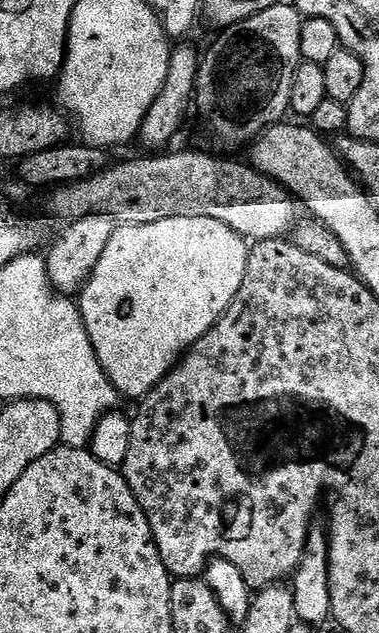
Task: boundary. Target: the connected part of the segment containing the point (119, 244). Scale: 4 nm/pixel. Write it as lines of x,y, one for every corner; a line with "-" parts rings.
167,217
163,221
151,221
147,225
130,223
128,225
118,226
117,232
107,241
107,249
103,249
103,257
99,257
99,265
91,273
91,277
86,281
85,288
79,293
79,310
85,328
87,337
91,337
91,345
95,349
95,357
99,357
99,365
103,365
103,373
113,382
113,388
117,391
118,396
134,401
144,399
145,394
163,377
168,371
173,370
181,361
182,355
203,337
219,321
219,317
231,305
235,293
239,293
239,285
243,285
243,273
247,273
247,261
249,260
250,244
235,229
223,225
223,221
215,221
211,217

